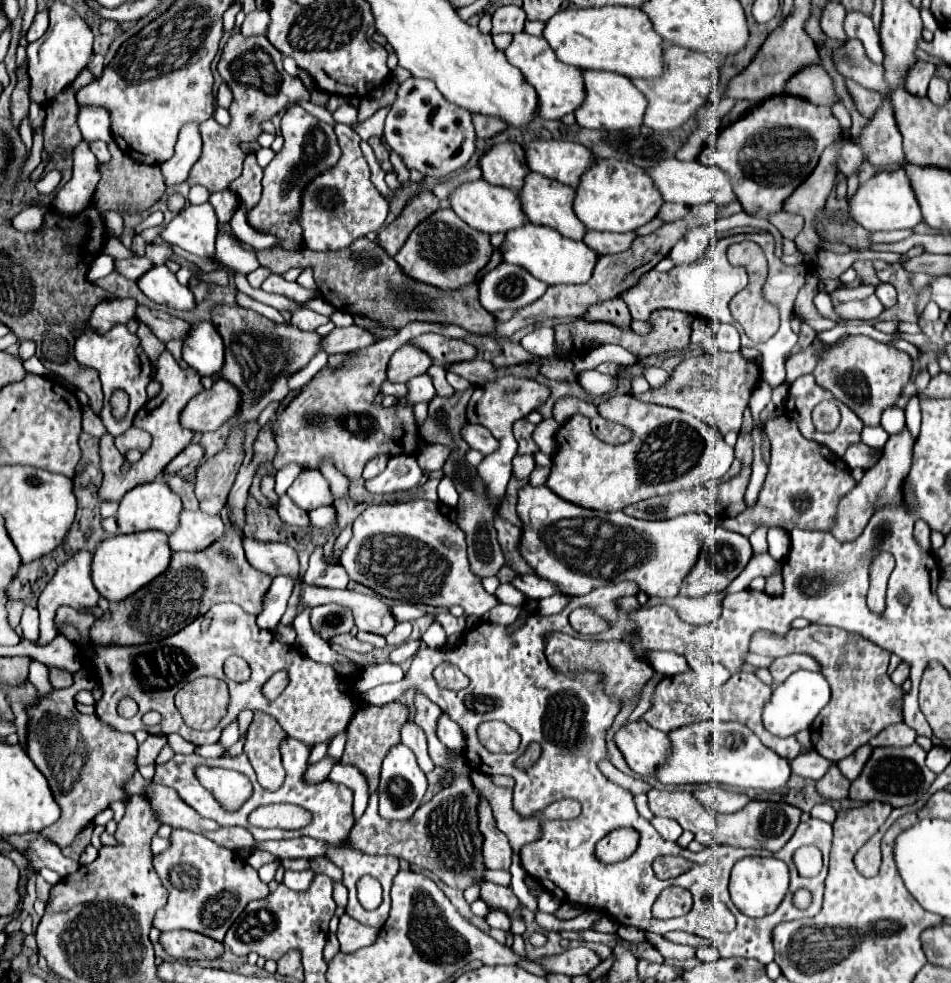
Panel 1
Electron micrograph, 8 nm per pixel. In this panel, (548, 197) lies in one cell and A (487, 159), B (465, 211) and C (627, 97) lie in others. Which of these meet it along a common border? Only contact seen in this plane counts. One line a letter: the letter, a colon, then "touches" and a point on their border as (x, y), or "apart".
A: touches (523, 181)
B: touches (521, 209)
C: apart

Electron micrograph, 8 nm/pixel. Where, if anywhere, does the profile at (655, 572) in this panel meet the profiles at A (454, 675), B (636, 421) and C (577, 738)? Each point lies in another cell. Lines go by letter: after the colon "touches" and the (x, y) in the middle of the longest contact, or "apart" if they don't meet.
A: apart
B: touches (577, 505)
C: touches (608, 584)

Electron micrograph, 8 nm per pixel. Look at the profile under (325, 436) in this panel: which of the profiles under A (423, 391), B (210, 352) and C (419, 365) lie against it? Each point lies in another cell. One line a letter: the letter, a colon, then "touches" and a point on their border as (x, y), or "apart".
A: touches (403, 406)
B: apart
C: touches (392, 355)

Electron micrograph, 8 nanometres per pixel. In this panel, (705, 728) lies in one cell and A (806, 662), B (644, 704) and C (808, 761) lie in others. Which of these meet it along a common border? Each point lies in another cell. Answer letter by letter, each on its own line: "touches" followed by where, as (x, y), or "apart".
A: apart
B: apart
C: touches (790, 767)

